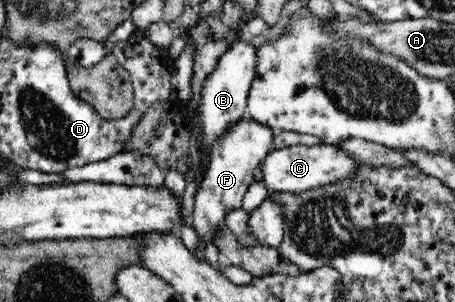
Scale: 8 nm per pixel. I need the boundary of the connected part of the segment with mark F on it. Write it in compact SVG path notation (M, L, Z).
M241 117L233 123L211 147L209 163L205 168L201 186L194 196L194 210L190 215L193 229L200 237L200 246L192 252L211 267L220 270L226 262L220 249L215 246L215 229L226 225L225 217L231 209L241 208L241 203L247 188L252 184L253 171L261 164L261 159L266 159L273 143L275 131L268 125L261 125L250 117Z

